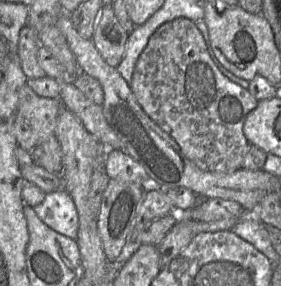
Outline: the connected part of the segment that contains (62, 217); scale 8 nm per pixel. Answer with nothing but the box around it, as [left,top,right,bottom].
[33,189,79,240]

